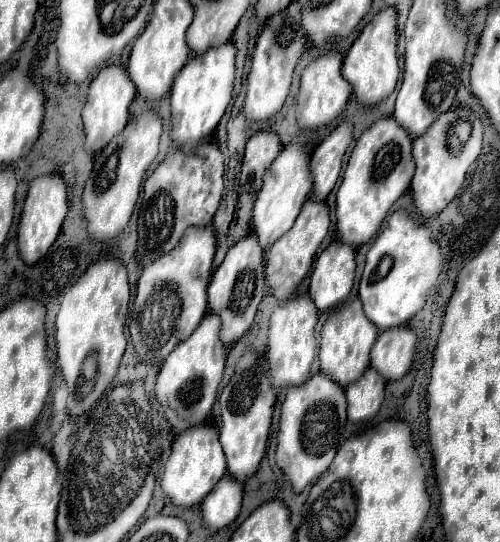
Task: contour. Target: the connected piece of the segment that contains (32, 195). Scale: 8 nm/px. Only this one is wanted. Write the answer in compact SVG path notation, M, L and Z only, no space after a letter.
M44 175L30 183L30 191L24 201L24 209L18 225L18 251L24 263L34 265L48 253L48 249L52 247L52 243L60 233L66 213L68 213L68 195L66 195L66 185L62 177Z

